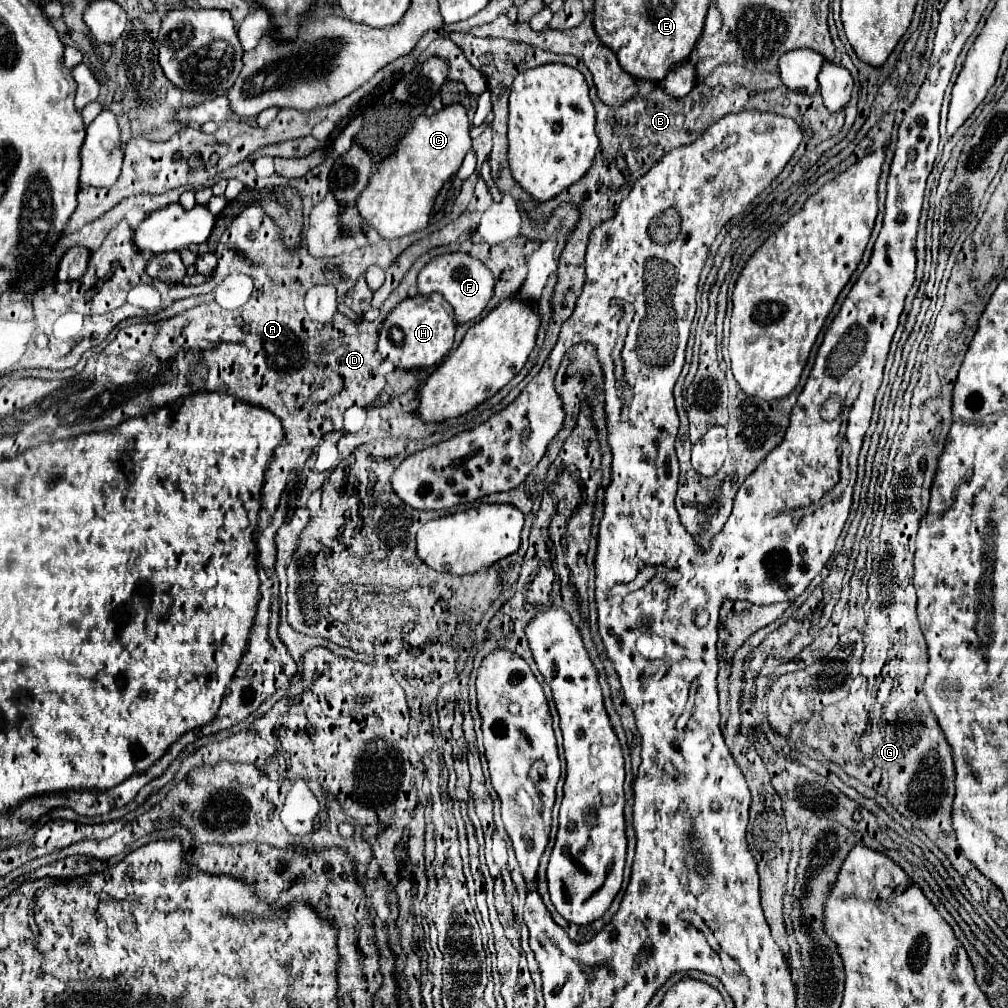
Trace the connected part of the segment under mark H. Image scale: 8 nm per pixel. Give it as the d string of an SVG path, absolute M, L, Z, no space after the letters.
M443 294L431 296L413 296L395 306L395 310L385 318L379 332L379 354L383 360L393 362L401 370L415 370L439 364L453 346L455 336L455 318L451 304L443 298Z

